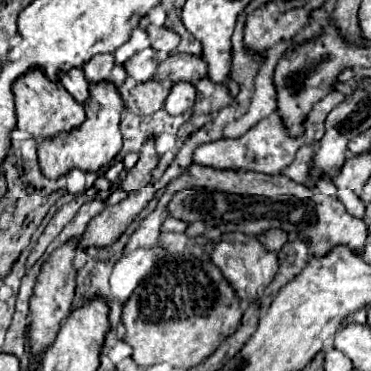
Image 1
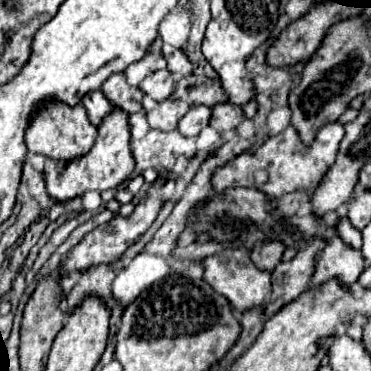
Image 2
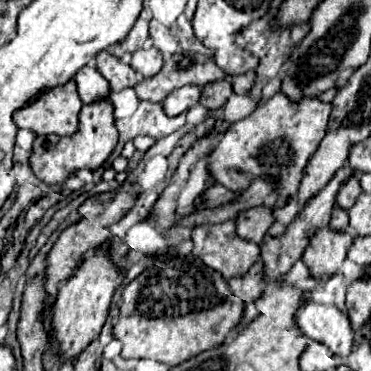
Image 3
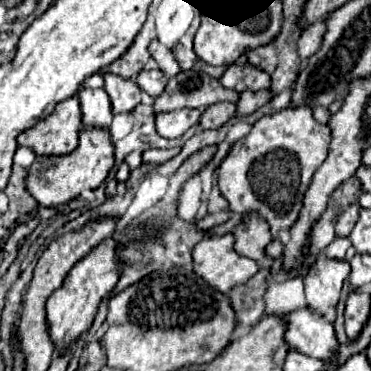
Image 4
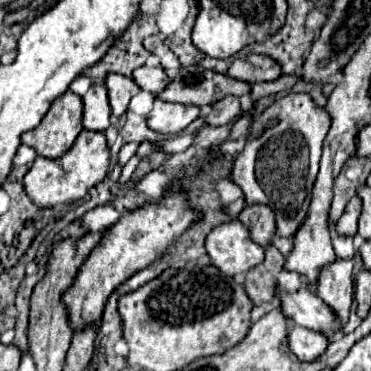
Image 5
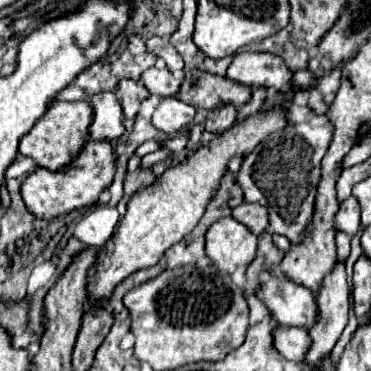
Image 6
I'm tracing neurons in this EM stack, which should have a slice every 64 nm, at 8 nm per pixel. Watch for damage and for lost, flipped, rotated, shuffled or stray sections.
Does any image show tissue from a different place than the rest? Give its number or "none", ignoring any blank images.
none

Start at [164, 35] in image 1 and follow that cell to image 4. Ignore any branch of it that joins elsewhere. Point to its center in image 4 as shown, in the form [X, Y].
[167, 60]

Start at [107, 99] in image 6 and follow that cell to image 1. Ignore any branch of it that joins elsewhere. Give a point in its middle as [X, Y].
[74, 82]

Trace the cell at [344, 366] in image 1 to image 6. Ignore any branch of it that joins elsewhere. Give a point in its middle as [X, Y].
[293, 343]

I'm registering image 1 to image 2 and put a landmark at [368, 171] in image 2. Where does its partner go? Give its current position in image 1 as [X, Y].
[357, 146]

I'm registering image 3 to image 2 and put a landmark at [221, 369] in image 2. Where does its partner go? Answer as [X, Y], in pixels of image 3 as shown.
[219, 347]

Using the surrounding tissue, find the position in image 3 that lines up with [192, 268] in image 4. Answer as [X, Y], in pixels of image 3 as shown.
[193, 251]

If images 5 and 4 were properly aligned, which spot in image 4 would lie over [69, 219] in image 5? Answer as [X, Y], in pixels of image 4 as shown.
[65, 224]

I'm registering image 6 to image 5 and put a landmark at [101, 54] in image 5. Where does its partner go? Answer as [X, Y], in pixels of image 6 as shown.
[106, 57]

